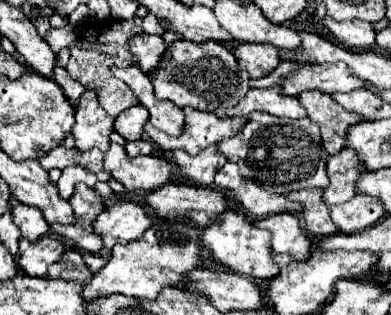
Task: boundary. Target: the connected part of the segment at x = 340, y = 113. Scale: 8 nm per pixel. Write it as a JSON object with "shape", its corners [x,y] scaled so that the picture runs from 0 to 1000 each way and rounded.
{"shape":[[[775,289],[765,302],[765,327],[780,340],[785,371],[816,397],[826,467],[841,492],[857,492],[882,467],[887,397],[928,384],[928,371],[887,359],[847,314],[847,302],[821,289]]]}

